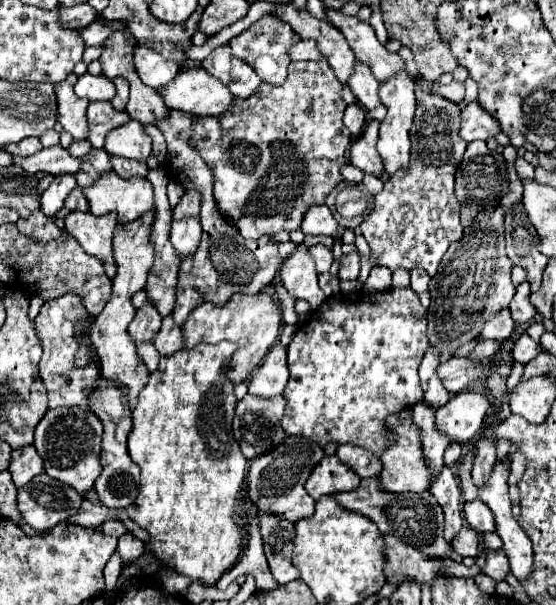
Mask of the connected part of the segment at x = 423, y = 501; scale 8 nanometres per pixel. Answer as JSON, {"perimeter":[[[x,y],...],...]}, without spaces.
{"perimeter":[[[361,479],[361,485],[347,493],[335,493],[333,495],[339,505],[345,505],[345,509],[351,509],[353,513],[363,513],[363,517],[369,517],[381,533],[391,533],[397,539],[401,539],[407,545],[413,545],[425,555],[433,557],[451,557],[453,561],[461,563],[463,559],[451,549],[451,545],[443,539],[443,511],[435,497],[429,491],[423,493],[385,493],[379,489],[379,479]]]}

